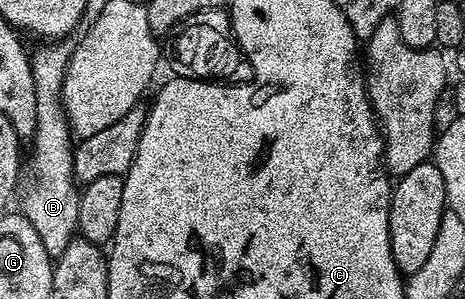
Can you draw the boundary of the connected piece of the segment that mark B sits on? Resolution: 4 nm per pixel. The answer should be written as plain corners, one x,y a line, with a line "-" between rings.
48,41
40,46
44,47
33,50
30,55
38,117
36,131
30,140
32,156
29,159
27,156
26,159
26,182
19,196
21,199
18,211
27,217
34,229
38,229
38,237
42,237
46,253
59,257
66,245
70,245
77,236
80,204
80,191
74,174
74,136
68,126
68,114
64,112
60,97
66,69
70,65
73,44
68,41

